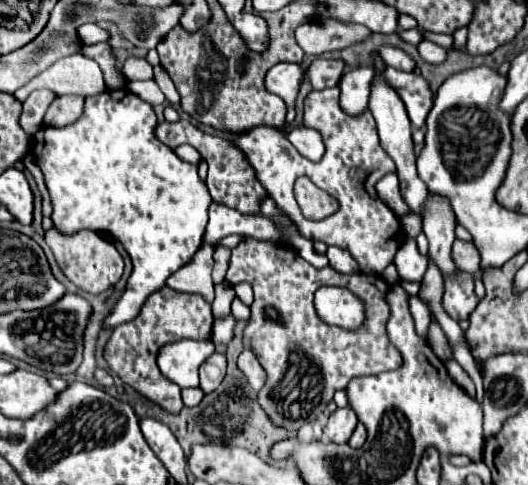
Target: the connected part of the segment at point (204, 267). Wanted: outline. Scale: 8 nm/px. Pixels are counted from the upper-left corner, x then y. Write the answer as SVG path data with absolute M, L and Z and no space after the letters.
M202 243L192 261L184 267L180 267L168 281L166 285L174 291L184 291L184 293L198 293L202 295L208 303L214 301L214 283L212 283L212 255L214 255L214 245Z

